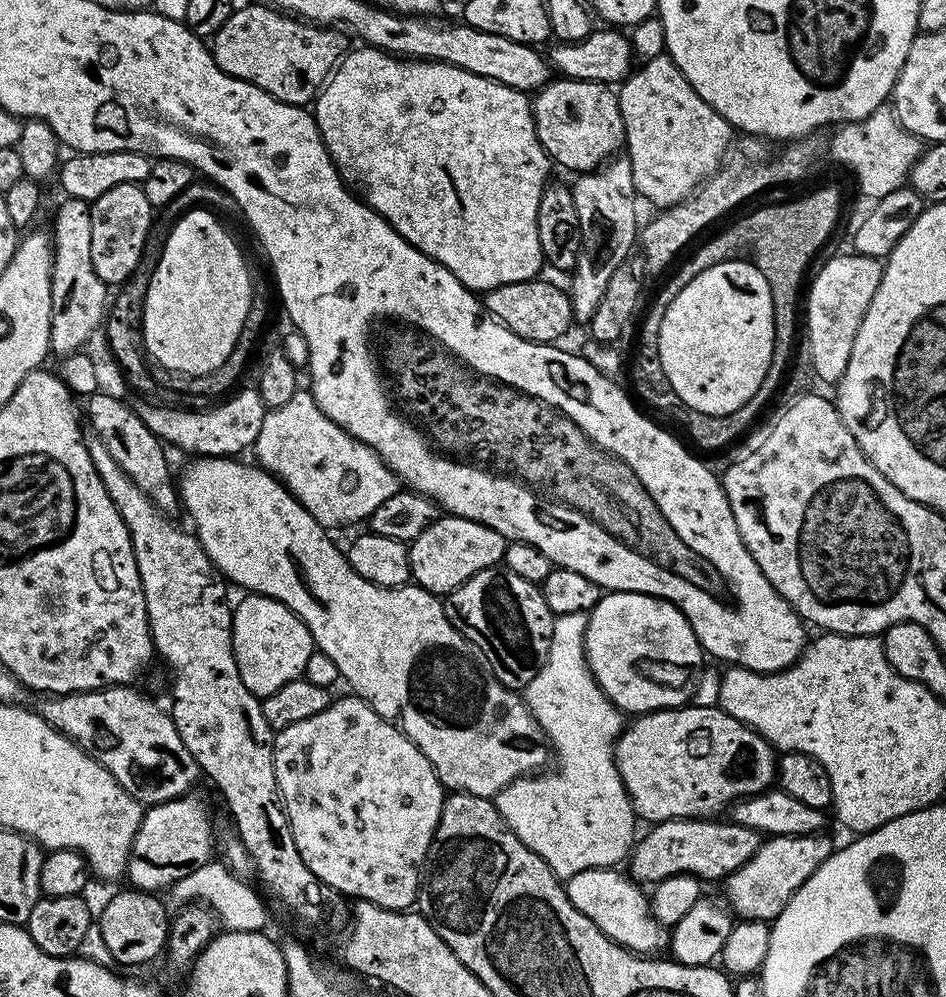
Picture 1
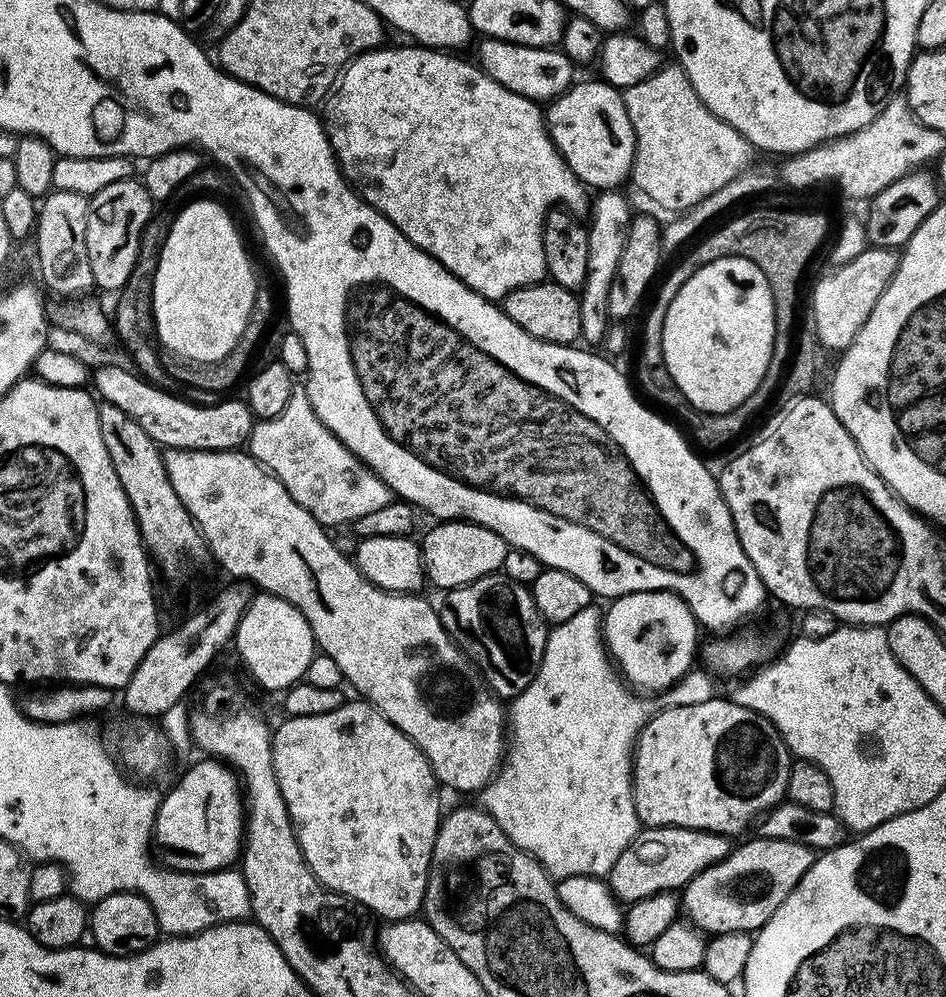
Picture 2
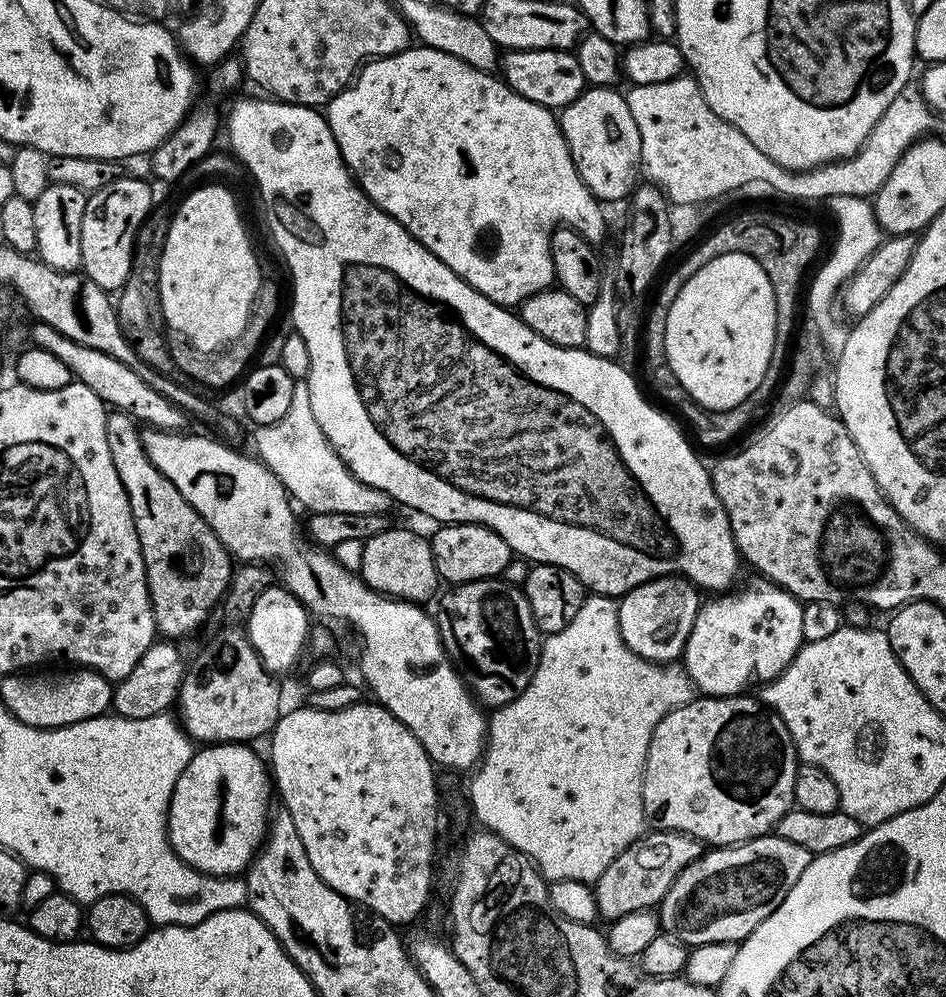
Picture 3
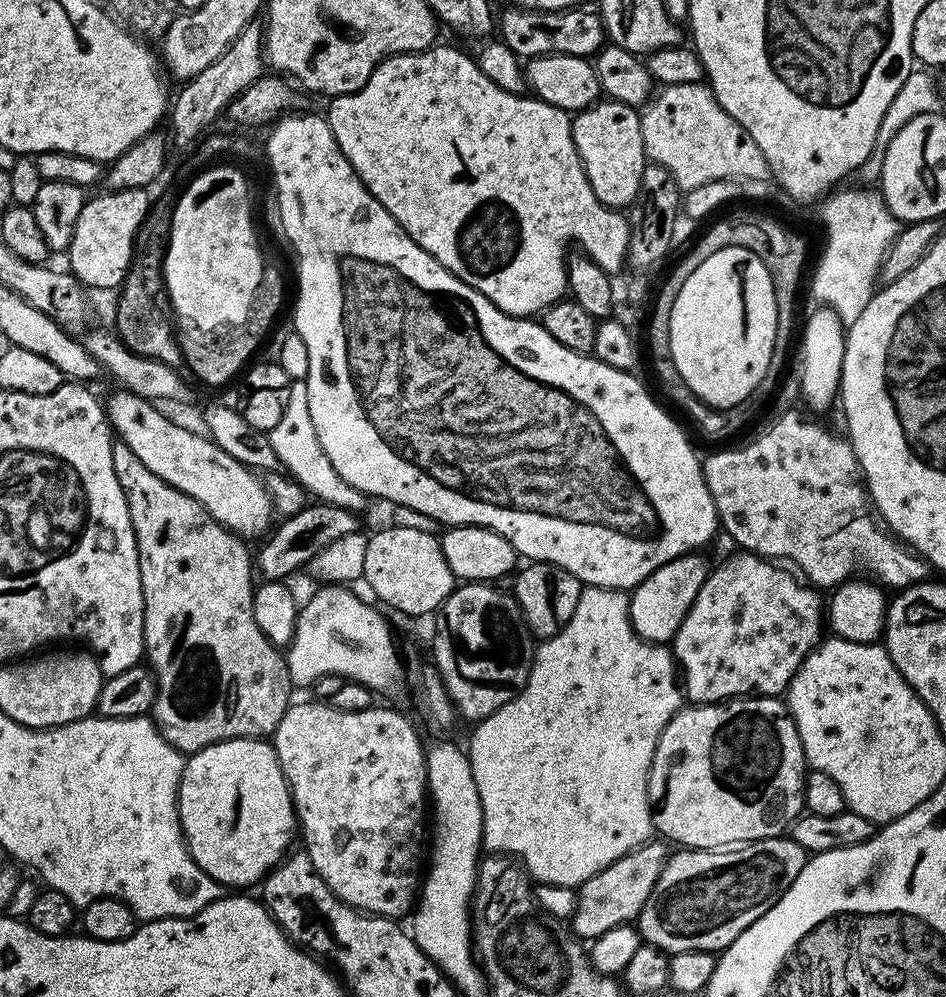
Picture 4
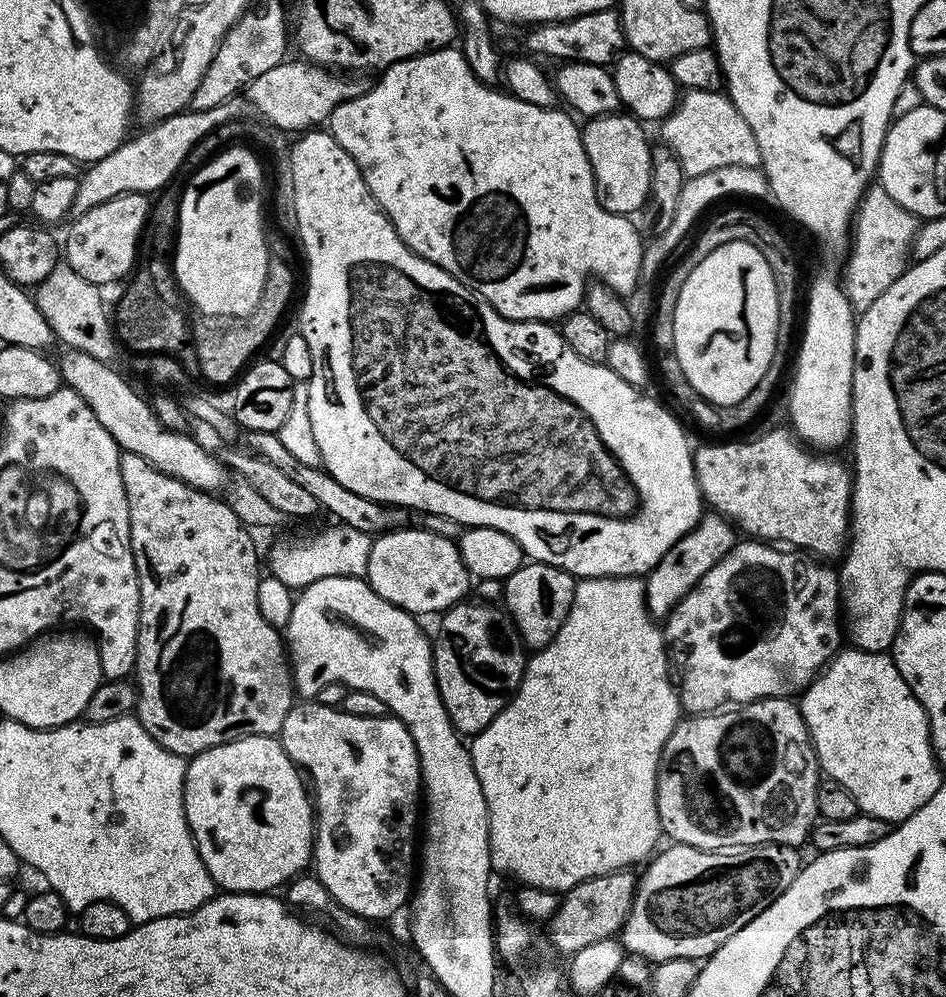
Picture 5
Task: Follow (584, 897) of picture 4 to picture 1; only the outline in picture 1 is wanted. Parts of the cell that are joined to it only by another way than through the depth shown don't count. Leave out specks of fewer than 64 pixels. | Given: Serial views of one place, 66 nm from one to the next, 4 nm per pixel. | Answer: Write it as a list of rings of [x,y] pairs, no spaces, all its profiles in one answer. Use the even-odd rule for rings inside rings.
[[[693,818],[663,820],[661,824],[652,824],[649,832],[645,836],[643,833],[631,849],[631,879],[644,886],[654,886],[658,881],[671,876],[689,874],[704,882],[723,881],[731,872],[738,870],[738,866],[754,858],[754,854],[760,849],[762,836],[741,824],[719,824],[720,822],[716,818]]]

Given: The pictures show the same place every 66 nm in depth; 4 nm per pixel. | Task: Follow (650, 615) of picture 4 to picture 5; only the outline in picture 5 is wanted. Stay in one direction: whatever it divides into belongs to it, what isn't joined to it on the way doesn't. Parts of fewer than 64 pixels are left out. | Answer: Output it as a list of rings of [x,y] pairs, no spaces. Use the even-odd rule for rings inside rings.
[[[712,510],[701,515],[699,522],[670,550],[666,550],[663,558],[656,563],[656,567],[647,573],[644,593],[648,603],[649,613],[656,618],[667,618],[668,615],[690,594],[690,590],[737,543],[738,532],[735,527],[719,512]],[[709,514],[709,516],[708,516]]]

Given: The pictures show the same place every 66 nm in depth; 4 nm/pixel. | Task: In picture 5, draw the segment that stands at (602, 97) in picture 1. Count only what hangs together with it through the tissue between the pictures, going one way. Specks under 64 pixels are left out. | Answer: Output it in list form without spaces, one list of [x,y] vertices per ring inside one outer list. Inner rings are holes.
[[[631,114],[597,116],[582,128],[586,158],[590,158],[600,205],[619,216],[631,217],[632,212],[639,213],[651,194],[653,145],[644,137],[644,128],[645,125]]]

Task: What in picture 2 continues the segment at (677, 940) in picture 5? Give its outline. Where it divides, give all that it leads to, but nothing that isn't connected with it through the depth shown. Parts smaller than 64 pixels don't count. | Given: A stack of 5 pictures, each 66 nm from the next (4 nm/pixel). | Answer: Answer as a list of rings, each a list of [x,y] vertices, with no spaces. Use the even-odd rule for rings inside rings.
[[[755,838],[745,844],[737,843],[728,857],[714,866],[710,866],[691,880],[682,892],[682,912],[695,927],[705,934],[719,934],[721,932],[755,933],[762,927],[786,902],[786,898],[798,886],[798,882],[810,870],[814,859],[813,849],[802,846],[798,842],[782,842],[781,840],[765,840]]]

